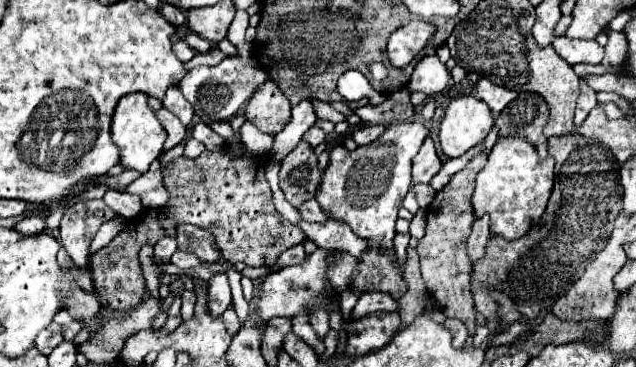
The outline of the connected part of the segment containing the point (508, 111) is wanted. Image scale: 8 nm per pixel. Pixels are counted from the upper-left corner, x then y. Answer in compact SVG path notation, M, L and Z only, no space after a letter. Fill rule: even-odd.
M519 93L495 119L499 137L521 137L529 141L543 161L547 157L547 141L543 139L543 127L547 123L547 103L541 95Z

